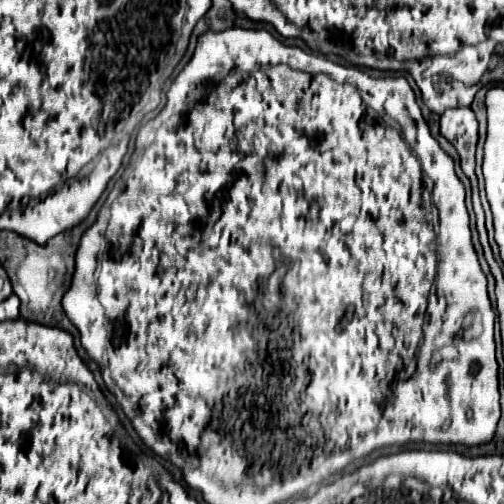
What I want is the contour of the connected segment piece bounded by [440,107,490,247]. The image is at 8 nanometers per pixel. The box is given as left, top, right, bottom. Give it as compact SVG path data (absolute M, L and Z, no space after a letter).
M454 107L446 109L440 117L440 133L456 147L460 155L460 167L468 175L472 183L472 203L474 203L474 213L476 213L476 227L480 233L482 247L490 245L488 243L488 233L484 227L484 209L480 205L480 195L478 195L478 179L474 173L474 151L478 143L478 121L472 113L470 107Z

